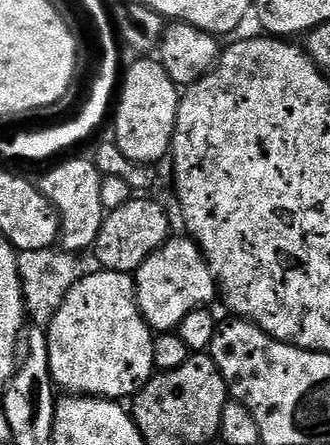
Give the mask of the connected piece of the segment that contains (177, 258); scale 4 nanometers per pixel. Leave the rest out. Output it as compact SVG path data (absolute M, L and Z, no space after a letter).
M170 237L135 272L137 303L154 332L176 331L185 317L196 310L212 307L212 302L219 298L217 280L201 255L201 249L188 237L180 237Z

